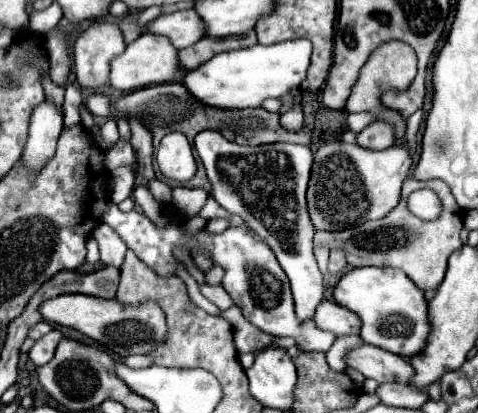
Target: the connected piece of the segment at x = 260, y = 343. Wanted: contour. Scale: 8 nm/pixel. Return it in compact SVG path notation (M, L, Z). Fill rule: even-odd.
M237 306L227 308L225 312L221 312L221 316L233 324L237 352L259 352L259 350L271 346L275 340L275 336L249 324Z

